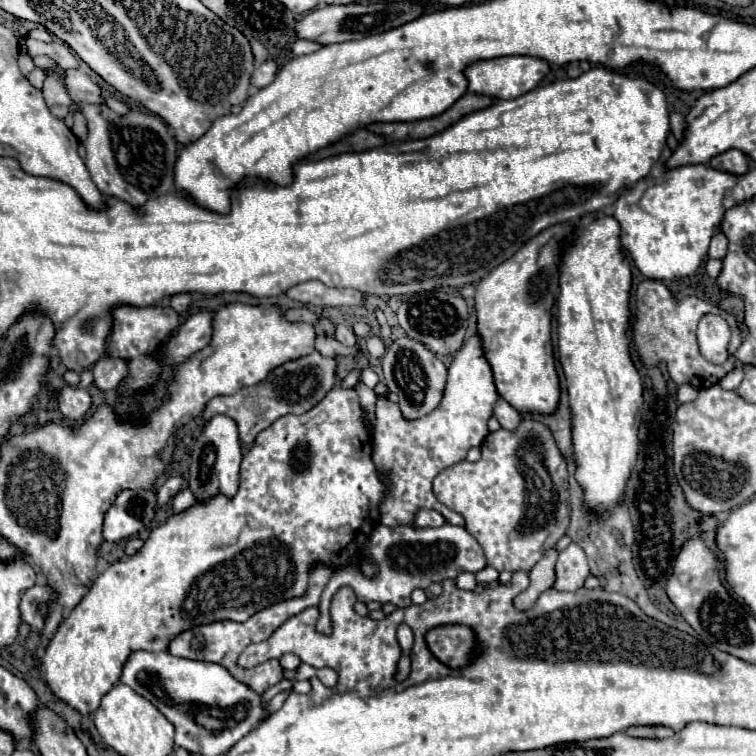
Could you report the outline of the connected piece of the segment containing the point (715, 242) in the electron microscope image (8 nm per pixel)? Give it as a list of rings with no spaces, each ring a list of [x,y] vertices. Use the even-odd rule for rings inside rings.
[[[723,233],[715,235],[711,239],[711,247],[709,247],[709,259],[723,259],[727,255],[727,237]]]

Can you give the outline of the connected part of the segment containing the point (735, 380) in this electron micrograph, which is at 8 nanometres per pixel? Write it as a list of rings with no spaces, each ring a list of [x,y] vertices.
[[[735,367],[733,371],[729,371],[729,375],[725,375],[721,381],[719,381],[719,385],[723,387],[723,389],[737,389],[739,385],[741,385],[741,381],[743,381],[743,369],[741,367]]]

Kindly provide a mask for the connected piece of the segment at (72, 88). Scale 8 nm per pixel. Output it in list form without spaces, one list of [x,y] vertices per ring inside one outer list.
[[[67,69],[63,75],[67,91],[75,103],[105,103],[101,87],[89,75],[79,69]]]

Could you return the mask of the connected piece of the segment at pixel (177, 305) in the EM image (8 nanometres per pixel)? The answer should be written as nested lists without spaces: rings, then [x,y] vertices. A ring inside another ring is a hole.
[[[179,293],[179,295],[173,295],[171,297],[171,307],[177,311],[177,313],[185,313],[187,307],[191,303],[191,295],[189,293]]]

